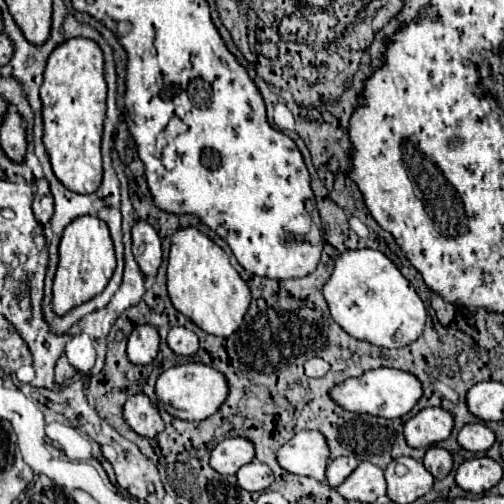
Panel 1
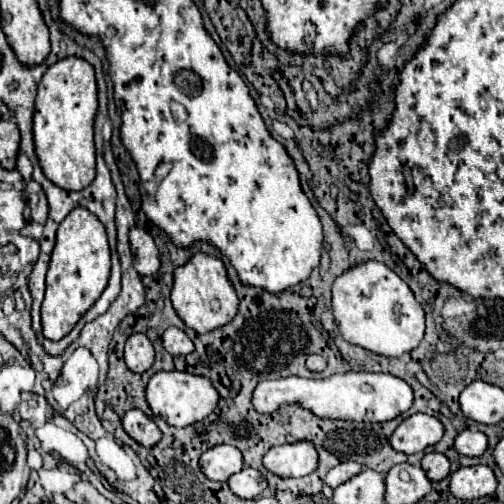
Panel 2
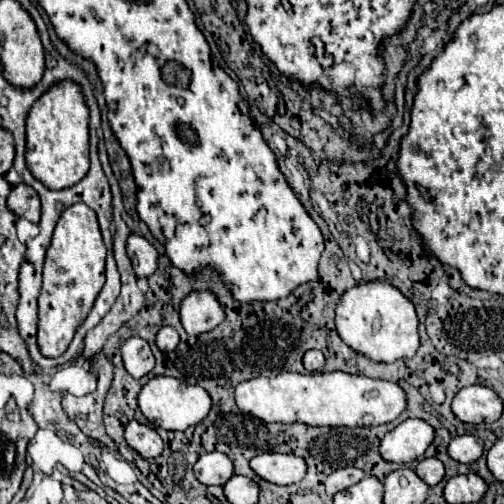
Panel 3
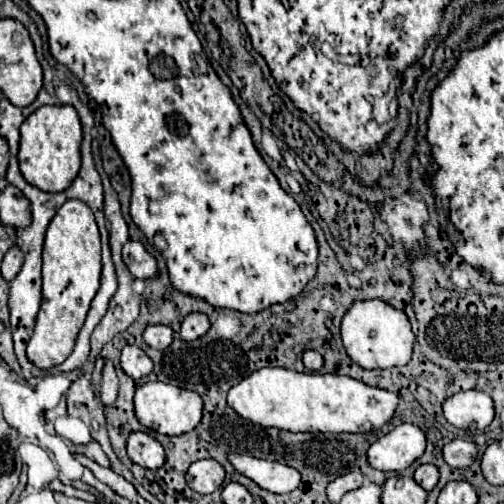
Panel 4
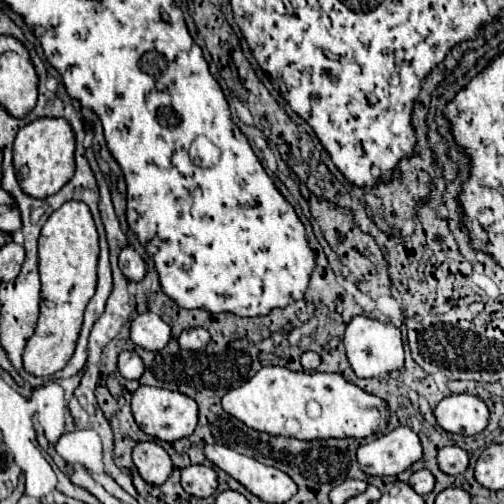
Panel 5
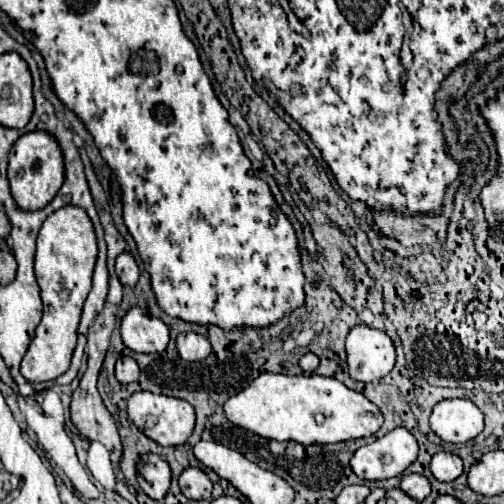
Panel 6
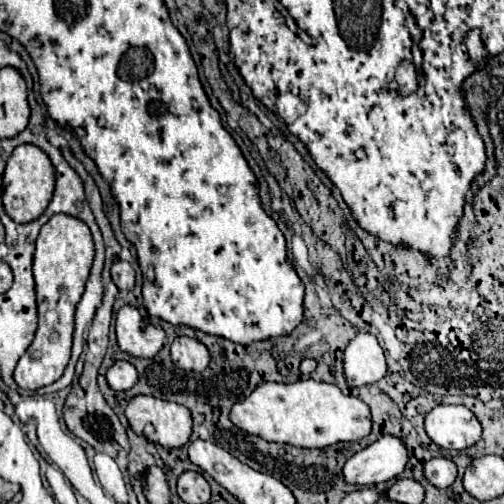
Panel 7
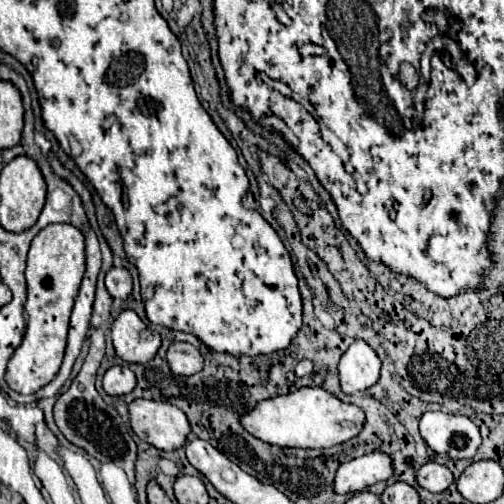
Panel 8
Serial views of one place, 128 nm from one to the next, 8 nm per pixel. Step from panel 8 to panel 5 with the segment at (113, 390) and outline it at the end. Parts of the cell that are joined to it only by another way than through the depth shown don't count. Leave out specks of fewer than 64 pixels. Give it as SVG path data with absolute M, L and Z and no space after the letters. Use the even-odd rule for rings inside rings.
M124 350L118 356L118 370L128 380L140 380L144 374L144 362L134 350Z

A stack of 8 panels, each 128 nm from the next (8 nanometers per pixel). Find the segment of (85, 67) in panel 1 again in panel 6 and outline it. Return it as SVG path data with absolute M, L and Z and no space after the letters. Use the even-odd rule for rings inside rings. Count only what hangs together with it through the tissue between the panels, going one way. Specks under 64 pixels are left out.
M34 130L22 134L12 146L12 156L8 162L8 180L16 204L24 210L44 208L60 190L64 182L64 154L58 140L44 130Z

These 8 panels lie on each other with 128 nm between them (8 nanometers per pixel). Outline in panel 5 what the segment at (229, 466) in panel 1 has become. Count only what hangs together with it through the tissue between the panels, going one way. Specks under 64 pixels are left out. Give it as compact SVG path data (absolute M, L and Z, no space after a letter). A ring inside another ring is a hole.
M188 466L182 470L182 488L198 498L208 498L218 488L218 474L210 466Z

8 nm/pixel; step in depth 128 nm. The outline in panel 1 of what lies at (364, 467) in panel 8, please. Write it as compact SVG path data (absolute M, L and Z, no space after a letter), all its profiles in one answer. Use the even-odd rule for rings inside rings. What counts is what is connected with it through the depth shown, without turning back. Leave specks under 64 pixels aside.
M424 408L404 426L406 442L412 448L430 448L450 436L454 428L452 412L444 408Z

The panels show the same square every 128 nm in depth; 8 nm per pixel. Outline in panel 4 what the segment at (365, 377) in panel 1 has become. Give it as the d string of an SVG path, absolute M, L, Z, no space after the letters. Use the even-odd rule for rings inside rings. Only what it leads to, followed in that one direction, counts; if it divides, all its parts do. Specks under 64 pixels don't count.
M262 368L230 388L228 404L242 418L264 428L280 428L290 432L370 432L390 422L398 408L398 394L340 374L300 374L288 368Z

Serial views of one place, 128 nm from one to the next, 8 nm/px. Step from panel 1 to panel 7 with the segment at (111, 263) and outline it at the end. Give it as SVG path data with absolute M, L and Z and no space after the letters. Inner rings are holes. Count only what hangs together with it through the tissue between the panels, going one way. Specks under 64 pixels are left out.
M56 214L40 230L34 252L34 280L38 300L38 330L34 342L20 358L14 380L20 388L38 390L56 382L70 360L72 334L74 334L74 310L84 294L86 280L90 276L94 260L94 240L90 228L74 216Z

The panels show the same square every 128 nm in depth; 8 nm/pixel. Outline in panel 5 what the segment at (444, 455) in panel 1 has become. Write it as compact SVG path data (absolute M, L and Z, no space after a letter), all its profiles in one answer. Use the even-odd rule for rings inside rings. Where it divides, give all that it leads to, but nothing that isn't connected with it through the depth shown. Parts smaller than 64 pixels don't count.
M424 468L424 470L414 472L414 474L410 476L408 484L410 484L418 494L426 496L426 494L430 494L430 492L432 492L432 488L434 488L434 476L432 476L432 472L430 472L430 470L426 470L426 468Z

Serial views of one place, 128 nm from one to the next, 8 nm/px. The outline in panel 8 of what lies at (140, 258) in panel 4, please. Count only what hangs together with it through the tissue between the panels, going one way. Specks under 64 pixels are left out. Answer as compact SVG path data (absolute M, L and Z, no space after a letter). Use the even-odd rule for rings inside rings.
M124 266L112 268L106 274L106 288L114 298L126 300L132 294L132 276Z

